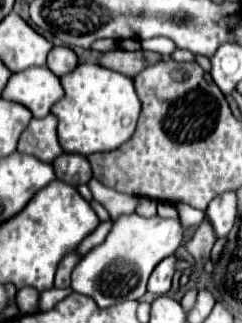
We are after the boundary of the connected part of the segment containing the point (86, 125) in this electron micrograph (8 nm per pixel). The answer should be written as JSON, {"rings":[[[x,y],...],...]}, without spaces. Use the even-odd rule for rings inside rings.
{"rings":[[[79,64],[71,74],[61,76],[65,96],[51,108],[59,118],[59,144],[65,152],[89,156],[93,152],[109,152],[131,138],[141,112],[133,80],[99,64]]]}

